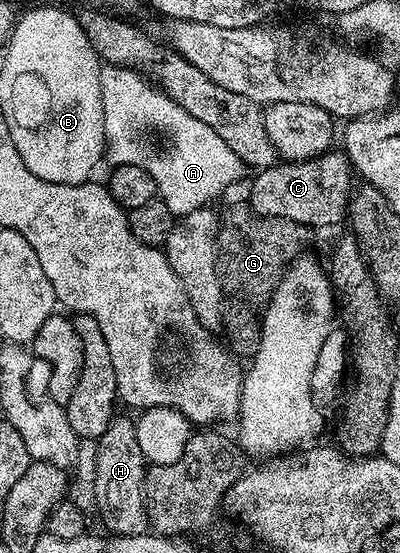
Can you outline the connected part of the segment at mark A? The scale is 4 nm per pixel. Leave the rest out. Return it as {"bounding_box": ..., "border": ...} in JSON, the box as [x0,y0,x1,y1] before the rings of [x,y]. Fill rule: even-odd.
{"bounding_box":[100,63,245,218],"border":[[[104,63],[100,67],[101,74],[101,106],[105,110],[105,142],[107,143],[106,159],[112,165],[139,164],[153,178],[159,187],[158,199],[164,200],[169,210],[176,218],[187,216],[193,210],[206,208],[222,194],[226,188],[231,188],[243,176],[245,165],[243,160],[225,146],[225,138],[217,134],[217,130],[209,130],[205,122],[197,122],[193,114],[181,110],[177,102],[170,100],[158,86],[151,83],[141,72],[131,68],[122,68],[116,64]],[[151,132],[164,132],[171,143],[171,149],[166,152],[155,141]]]}

